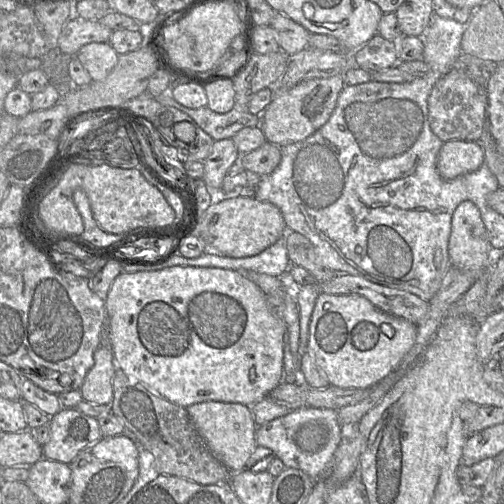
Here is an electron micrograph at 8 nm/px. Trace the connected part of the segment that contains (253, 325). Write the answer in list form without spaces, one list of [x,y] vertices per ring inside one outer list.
[[[171,266],[156,271],[122,272],[113,281],[106,295],[106,318],[109,348],[118,369],[135,377],[155,394],[184,408],[206,401],[239,403],[252,407],[283,381],[285,323],[270,306],[266,295],[251,280],[239,272],[222,268]]]

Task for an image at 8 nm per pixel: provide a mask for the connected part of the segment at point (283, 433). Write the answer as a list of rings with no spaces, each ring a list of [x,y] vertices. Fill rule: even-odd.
[[[304,407],[258,426],[256,442],[258,446],[272,450],[286,468],[298,469],[317,482],[331,470],[334,453],[341,440],[341,427],[337,410]]]

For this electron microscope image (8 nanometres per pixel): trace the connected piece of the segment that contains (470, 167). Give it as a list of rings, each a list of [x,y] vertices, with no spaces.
[[[452,140],[444,142],[437,158],[437,171],[444,179],[454,179],[477,170],[485,155],[479,142]]]

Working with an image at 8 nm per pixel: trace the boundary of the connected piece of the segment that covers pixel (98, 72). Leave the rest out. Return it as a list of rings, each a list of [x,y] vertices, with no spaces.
[[[109,42],[89,43],[80,48],[76,57],[90,74],[92,81],[102,81],[113,70],[119,54]]]

